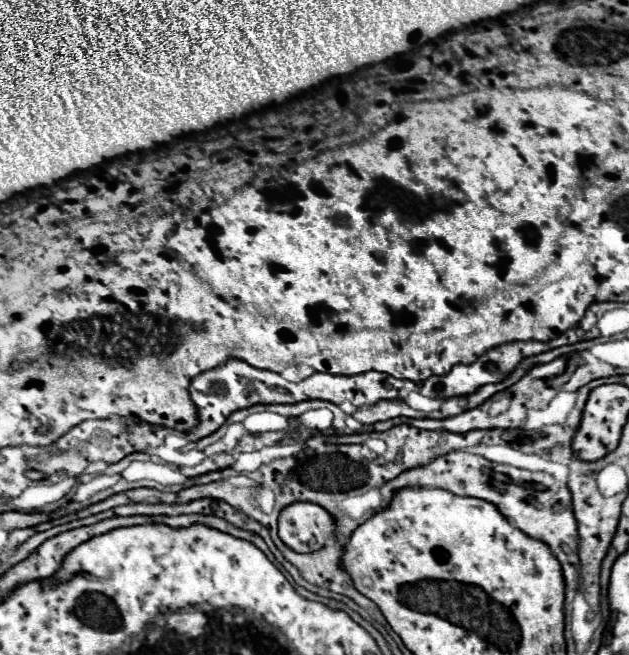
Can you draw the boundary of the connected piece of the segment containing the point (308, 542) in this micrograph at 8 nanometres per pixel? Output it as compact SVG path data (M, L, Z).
M291 504L279 516L279 538L295 552L317 552L335 532L333 516L319 504Z

